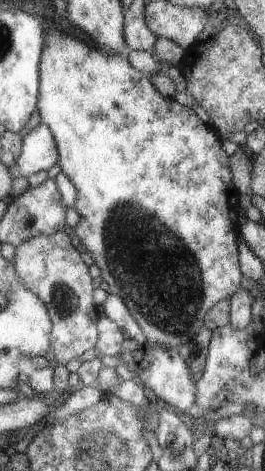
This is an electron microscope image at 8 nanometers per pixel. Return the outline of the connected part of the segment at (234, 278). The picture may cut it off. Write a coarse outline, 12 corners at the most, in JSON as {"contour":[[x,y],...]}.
{"contour":[[45,31],[74,227],[154,348],[237,292],[222,137]]}

